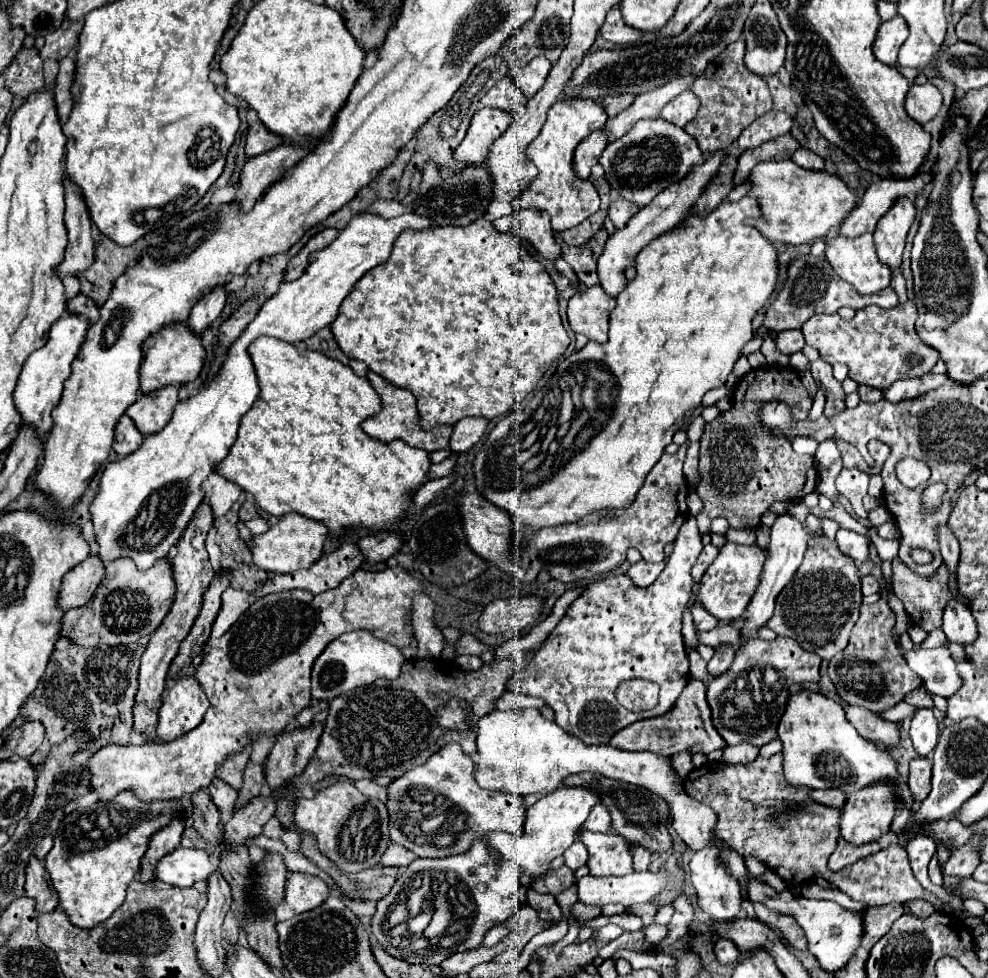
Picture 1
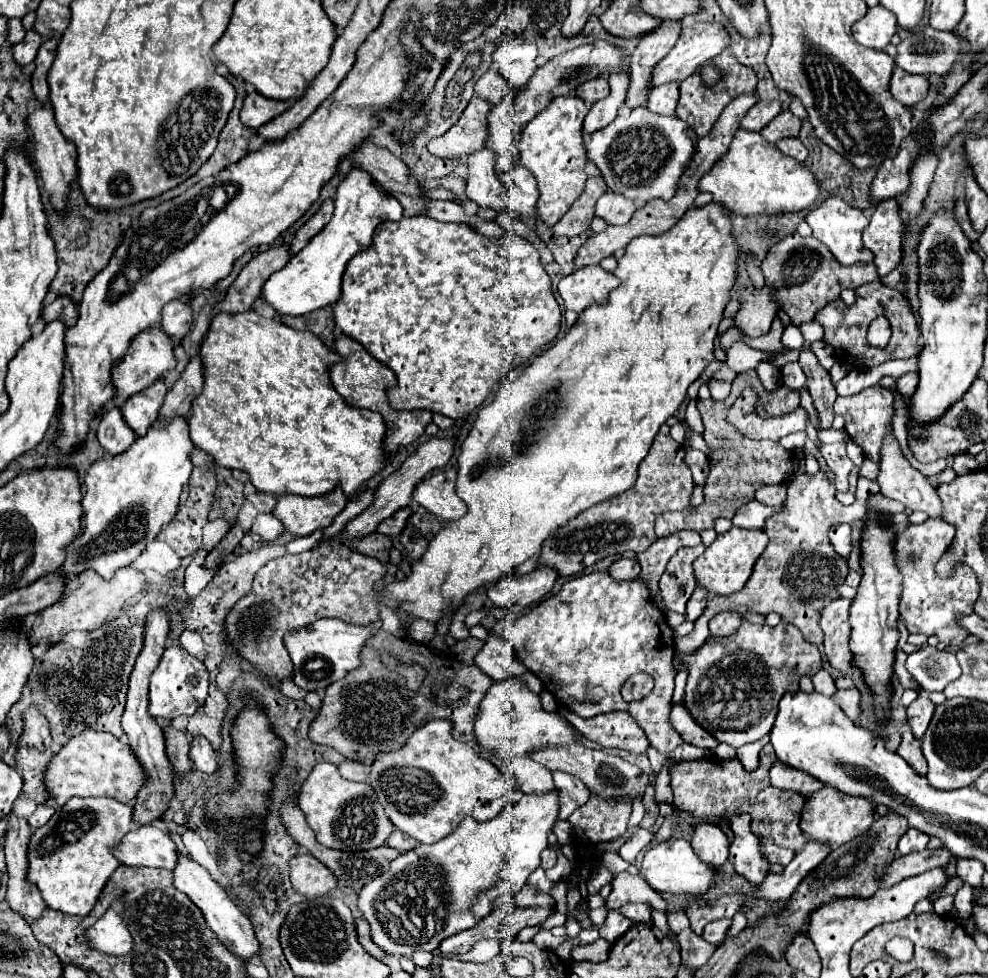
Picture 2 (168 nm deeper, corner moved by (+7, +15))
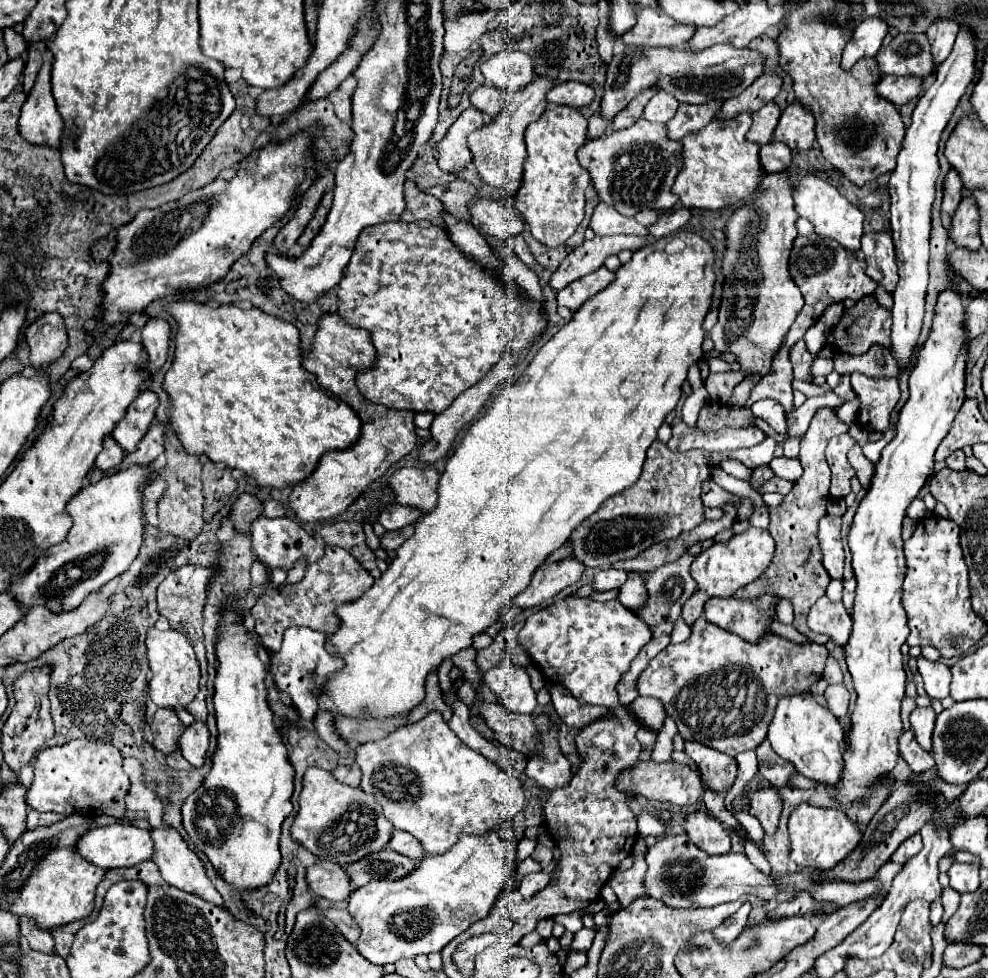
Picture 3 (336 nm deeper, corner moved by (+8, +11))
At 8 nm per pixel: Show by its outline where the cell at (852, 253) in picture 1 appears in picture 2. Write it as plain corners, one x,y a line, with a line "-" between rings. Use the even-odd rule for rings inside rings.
839,195
825,197
821,201
821,205
815,207
805,217
805,221
813,229
813,237
823,241
841,265
851,265
851,263
857,263
857,261
873,261
873,253
869,253
869,249
865,249
865,245
861,241
861,233
869,223
867,215
861,209
845,203

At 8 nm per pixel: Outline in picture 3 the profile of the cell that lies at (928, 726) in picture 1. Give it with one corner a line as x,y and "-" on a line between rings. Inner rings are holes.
916,707
910,713
910,725
912,725
914,737
920,743
920,747
926,751
930,751
930,747
932,747
934,719
936,719
936,713
932,707

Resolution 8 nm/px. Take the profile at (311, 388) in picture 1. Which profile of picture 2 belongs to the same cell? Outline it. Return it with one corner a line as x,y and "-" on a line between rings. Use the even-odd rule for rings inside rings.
255,311
235,315
219,313
211,319
199,355
205,383
191,407
189,437
195,447
209,453
217,465
247,471
257,491
275,497
285,493
317,497
343,485
345,495
353,497
367,479
385,467
383,419
369,409
347,405
333,389
329,365
341,357
327,349
317,335
295,331
277,319
263,319

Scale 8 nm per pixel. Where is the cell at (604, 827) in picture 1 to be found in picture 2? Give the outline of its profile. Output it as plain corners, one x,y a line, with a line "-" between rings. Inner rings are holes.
553,771
553,779
555,779
555,787
561,795
561,809
559,809
559,817
567,819
579,805
585,805
585,801
589,799
589,789
573,775
563,773
563,771

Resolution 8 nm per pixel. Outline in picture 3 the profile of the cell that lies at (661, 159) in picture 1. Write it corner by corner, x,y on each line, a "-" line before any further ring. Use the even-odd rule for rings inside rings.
640,117
640,121
628,129
608,129
602,137
588,139
578,149
578,161
590,173
602,199
594,207
594,215
590,219
590,227
596,235
646,235
648,229
642,227
632,215
642,209
672,209
678,203
676,193
672,193
672,185
680,173
680,141
668,139
666,125
656,125

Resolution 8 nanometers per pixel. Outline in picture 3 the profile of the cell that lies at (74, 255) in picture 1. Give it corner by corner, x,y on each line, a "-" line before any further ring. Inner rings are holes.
50,59
44,61
36,85
22,107
18,131
32,145
48,145
52,149
60,149
64,121
50,91
50,63

